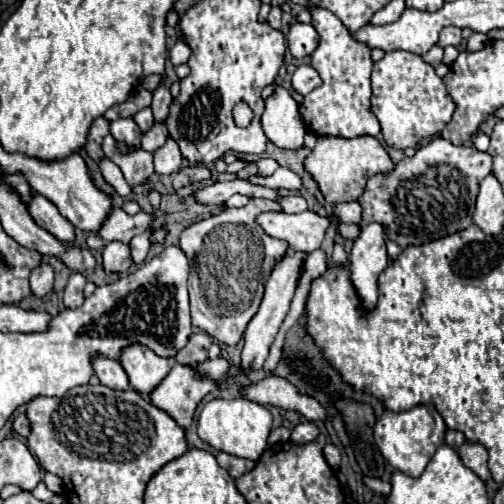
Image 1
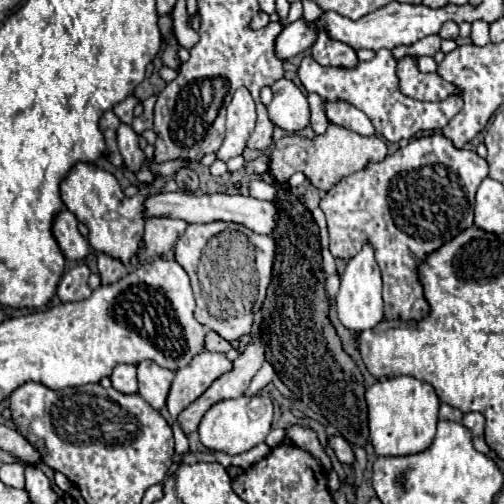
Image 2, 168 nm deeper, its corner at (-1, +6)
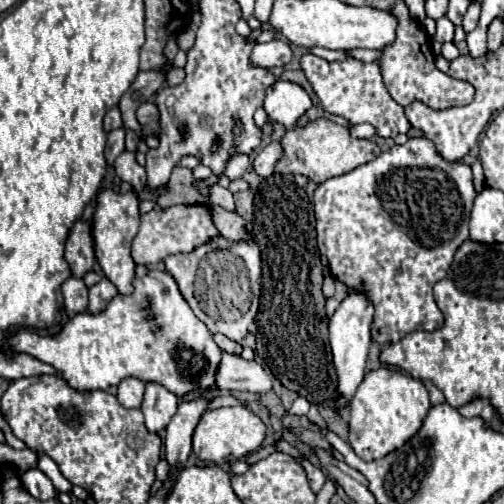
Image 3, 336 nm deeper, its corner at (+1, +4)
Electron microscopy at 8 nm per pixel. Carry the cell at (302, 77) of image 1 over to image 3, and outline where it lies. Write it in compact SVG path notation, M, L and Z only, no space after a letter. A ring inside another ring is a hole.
M307 52L301 58L301 68L325 112L343 116L349 122L369 122L381 138L395 138L397 134L407 134L411 130L405 110L393 102L391 94L387 92L377 62L367 64L355 58L347 58L345 62L327 62Z

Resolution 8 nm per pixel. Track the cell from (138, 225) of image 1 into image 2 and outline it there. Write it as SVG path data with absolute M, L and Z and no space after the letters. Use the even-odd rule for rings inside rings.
M167 192L167 194L153 194L145 202L147 216L165 216L165 218L181 218L189 224L205 224L205 222L235 222L251 228L257 234L269 234L277 224L277 208L271 202L255 200L251 196L239 196L239 194L187 194L187 192Z

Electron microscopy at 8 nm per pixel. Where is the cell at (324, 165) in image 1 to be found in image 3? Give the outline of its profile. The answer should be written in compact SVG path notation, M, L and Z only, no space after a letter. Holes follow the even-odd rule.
M327 118L309 122L303 128L287 130L285 136L281 138L281 148L283 148L283 156L275 164L275 174L303 174L315 184L321 184L333 176L347 174L381 154L381 148L375 142L351 138L345 126L329 122Z

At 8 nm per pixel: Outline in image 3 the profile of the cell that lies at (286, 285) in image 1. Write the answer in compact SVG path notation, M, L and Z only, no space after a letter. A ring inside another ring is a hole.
M201 396L191 402L179 402L179 408L171 418L169 432L165 436L165 458L171 464L171 472L177 468L177 464L185 464L191 452L193 432L209 402L211 398L207 396Z

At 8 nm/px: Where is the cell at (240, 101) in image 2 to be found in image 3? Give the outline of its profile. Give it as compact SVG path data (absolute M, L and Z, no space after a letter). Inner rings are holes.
M237 152L237 154L233 154L233 156L229 158L229 162L227 162L227 166L225 166L225 176L227 176L229 180L241 178L241 174L245 172L247 166L249 166L249 156Z

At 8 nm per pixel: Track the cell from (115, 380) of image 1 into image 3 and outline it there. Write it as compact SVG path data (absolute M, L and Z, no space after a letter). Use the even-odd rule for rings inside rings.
M123 378L117 386L117 398L125 408L139 408L143 402L143 392L145 392L145 382L139 378Z

